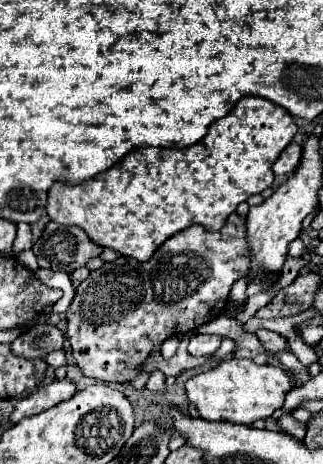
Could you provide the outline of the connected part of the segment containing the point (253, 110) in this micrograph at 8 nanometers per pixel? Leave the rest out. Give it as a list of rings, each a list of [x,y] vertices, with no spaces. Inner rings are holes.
[[[248,96],[242,98],[228,116],[216,120],[210,126],[204,140],[200,140],[194,146],[182,150],[174,148],[134,150],[106,172],[78,186],[54,184],[52,190],[48,192],[46,212],[50,220],[56,224],[82,228],[94,244],[144,262],[156,252],[156,248],[162,242],[166,242],[170,236],[192,224],[200,224],[212,232],[220,230],[226,218],[232,212],[236,212],[236,206],[240,202],[246,202],[252,194],[260,194],[262,190],[270,188],[274,182],[272,164],[280,156],[280,152],[292,142],[296,130],[298,130],[296,122],[292,114],[288,114],[288,110],[264,98]]]

